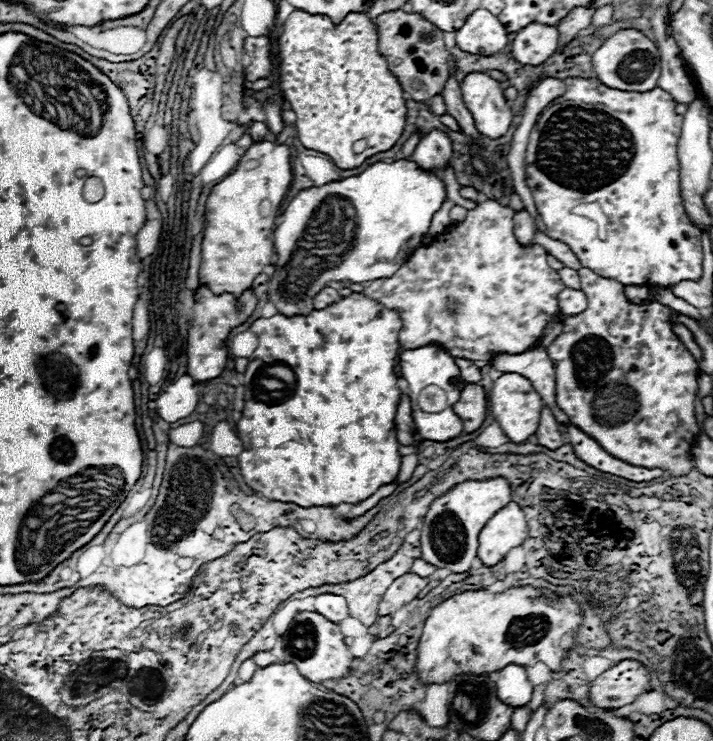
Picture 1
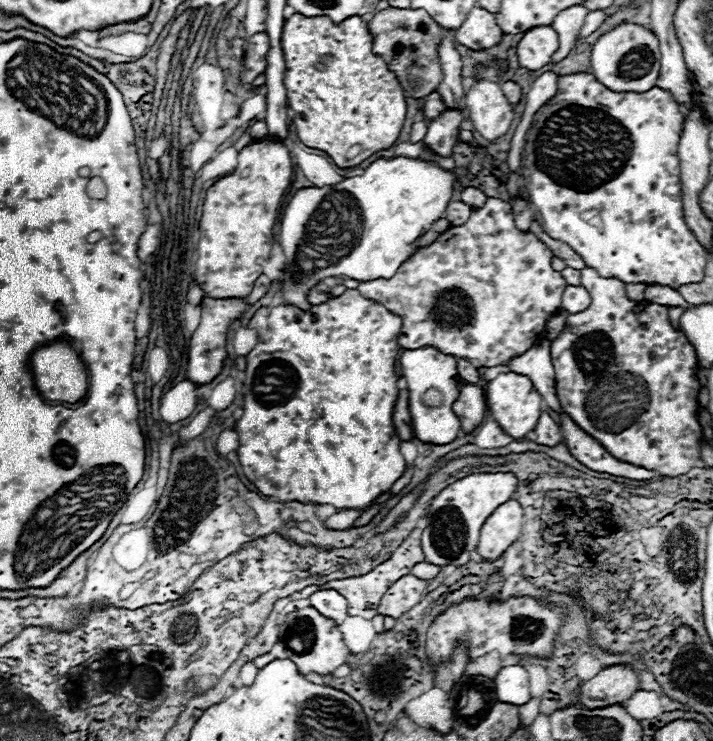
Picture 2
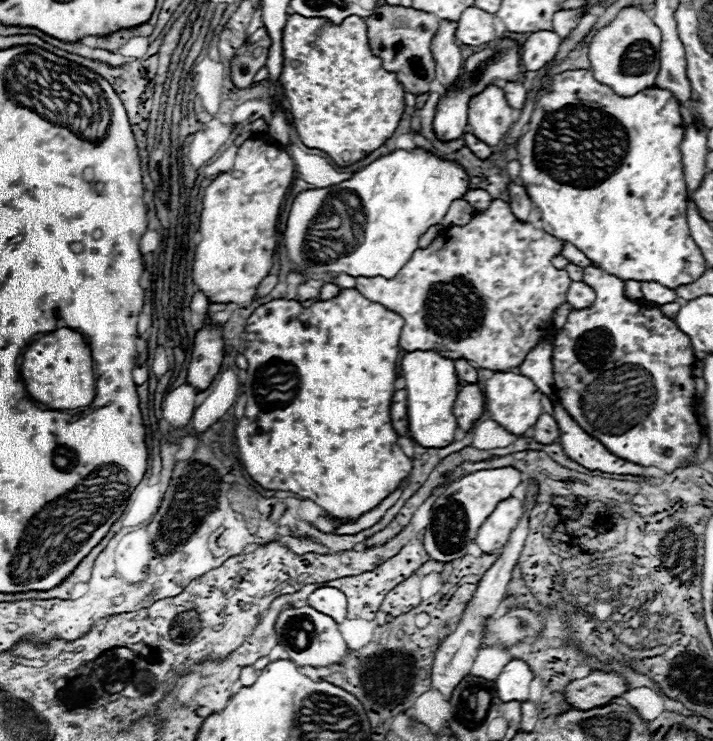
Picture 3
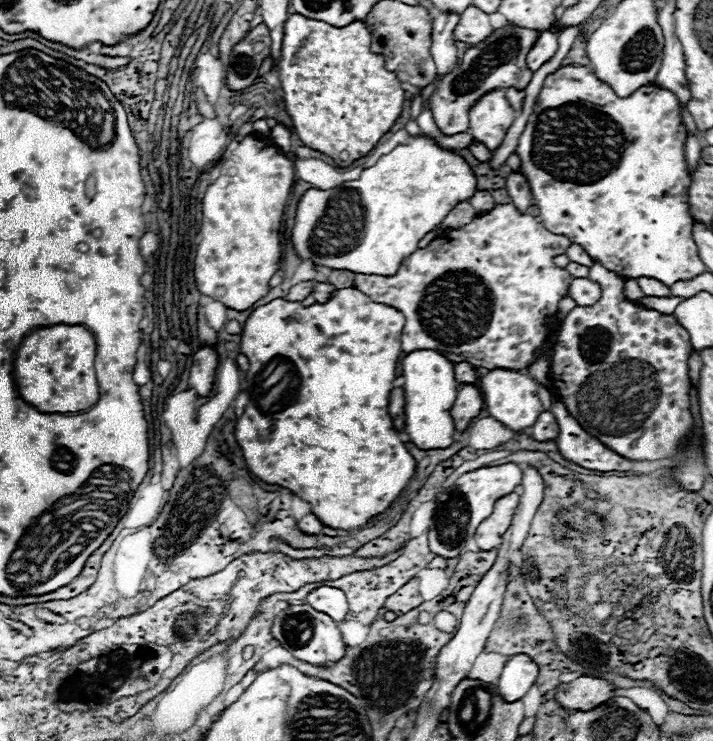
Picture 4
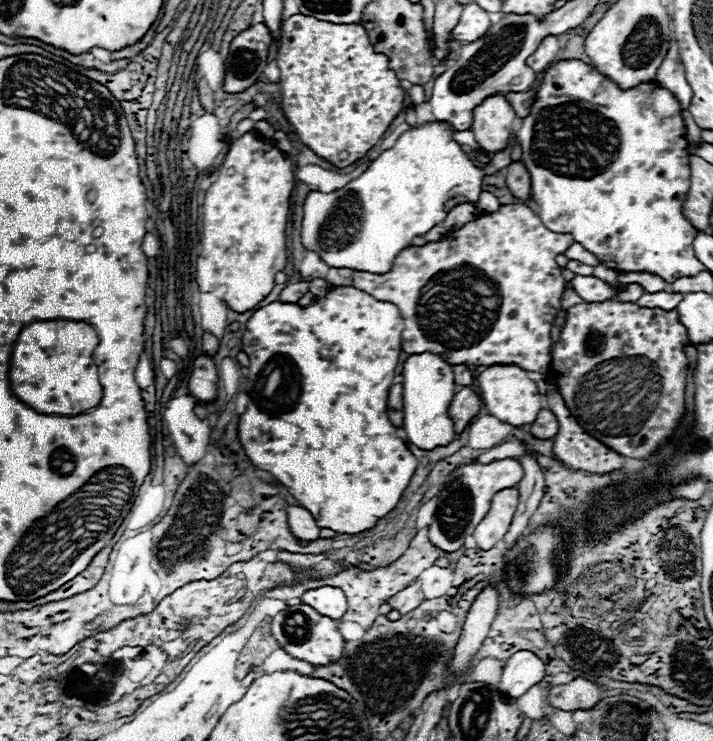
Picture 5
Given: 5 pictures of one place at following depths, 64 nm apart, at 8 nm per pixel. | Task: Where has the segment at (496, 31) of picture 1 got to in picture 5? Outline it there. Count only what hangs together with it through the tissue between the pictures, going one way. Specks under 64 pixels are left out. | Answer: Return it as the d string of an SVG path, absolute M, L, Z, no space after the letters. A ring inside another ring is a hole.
M468 4L468 6L464 6L460 20L452 30L452 38L462 40L462 42L472 42L472 40L478 40L480 36L484 36L484 32L488 32L488 28L490 28L488 12L484 12L476 4Z

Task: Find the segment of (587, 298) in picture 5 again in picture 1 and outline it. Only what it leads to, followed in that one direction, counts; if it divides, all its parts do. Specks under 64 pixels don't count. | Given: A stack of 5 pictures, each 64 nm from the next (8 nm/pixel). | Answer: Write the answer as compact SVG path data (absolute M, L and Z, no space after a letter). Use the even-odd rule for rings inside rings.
M564 288L564 292L560 292L560 314L562 316L576 316L584 312L586 306L588 306L588 300L582 290Z

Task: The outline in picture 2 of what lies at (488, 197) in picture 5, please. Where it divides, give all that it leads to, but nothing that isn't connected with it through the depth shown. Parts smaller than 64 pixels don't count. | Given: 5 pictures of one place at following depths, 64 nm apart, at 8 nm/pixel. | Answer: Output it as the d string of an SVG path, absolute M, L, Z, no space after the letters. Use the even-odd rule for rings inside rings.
M464 188L460 192L460 200L466 202L466 204L470 204L472 208L480 208L486 202L486 194L480 192L478 188Z

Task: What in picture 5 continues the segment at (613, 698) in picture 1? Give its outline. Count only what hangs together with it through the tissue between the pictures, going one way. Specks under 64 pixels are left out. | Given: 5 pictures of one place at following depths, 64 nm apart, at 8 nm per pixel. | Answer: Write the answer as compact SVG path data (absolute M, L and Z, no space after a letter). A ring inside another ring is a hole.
M574 678L568 684L554 686L548 694L548 702L560 710L576 710L576 708L592 708L602 700L604 688L586 678Z

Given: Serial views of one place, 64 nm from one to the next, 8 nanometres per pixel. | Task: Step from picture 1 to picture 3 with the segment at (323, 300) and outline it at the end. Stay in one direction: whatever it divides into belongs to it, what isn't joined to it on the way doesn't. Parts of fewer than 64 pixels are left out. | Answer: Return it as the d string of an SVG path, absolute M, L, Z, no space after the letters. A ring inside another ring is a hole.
M310 280L298 286L298 300L320 300L320 288L324 286L322 280Z

